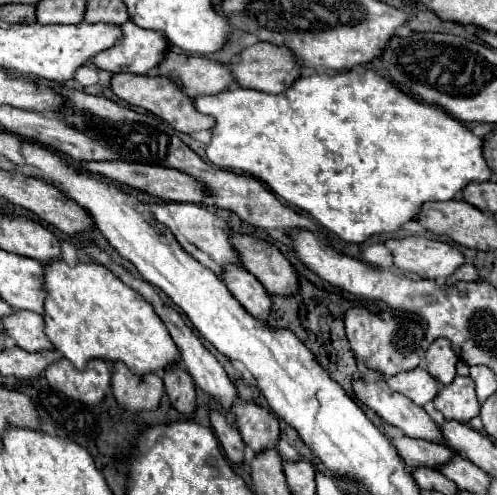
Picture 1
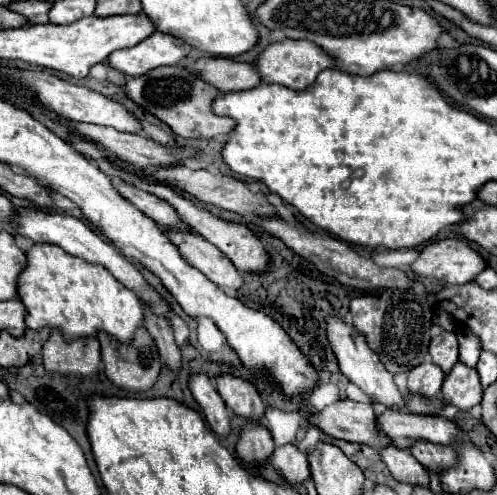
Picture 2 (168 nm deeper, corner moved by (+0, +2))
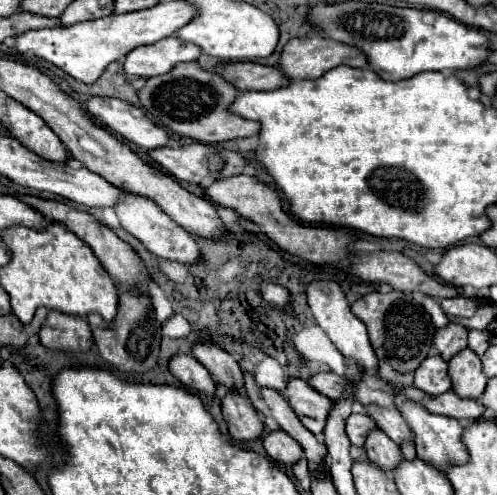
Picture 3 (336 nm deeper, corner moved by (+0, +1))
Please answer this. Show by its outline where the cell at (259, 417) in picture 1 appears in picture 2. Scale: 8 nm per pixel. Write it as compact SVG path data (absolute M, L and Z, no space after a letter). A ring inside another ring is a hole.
M219 374L215 382L217 382L217 390L221 398L235 414L251 422L259 422L263 418L265 404L253 382L233 376L233 374Z

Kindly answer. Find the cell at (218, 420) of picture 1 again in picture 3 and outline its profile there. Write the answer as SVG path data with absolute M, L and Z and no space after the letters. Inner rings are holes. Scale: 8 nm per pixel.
M175 355L169 361L169 371L189 389L201 391L207 397L215 397L215 381L209 371L191 355Z

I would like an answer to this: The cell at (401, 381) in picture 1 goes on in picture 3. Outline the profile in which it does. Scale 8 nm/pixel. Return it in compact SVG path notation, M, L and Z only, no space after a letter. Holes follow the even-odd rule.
M439 355L427 357L415 371L413 385L429 395L441 395L449 391L451 383L449 383L449 373L447 373L447 363L443 363Z

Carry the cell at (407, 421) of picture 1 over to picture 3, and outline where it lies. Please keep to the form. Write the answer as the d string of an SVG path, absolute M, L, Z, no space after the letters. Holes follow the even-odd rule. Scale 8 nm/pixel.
M313 281L309 287L307 287L307 303L311 307L311 313L317 321L317 325L327 333L327 337L331 339L331 343L339 349L339 353L349 359L349 361L355 361L363 373L367 371L377 371L379 369L379 359L377 355L373 353L371 349L371 343L369 343L369 337L367 337L367 329L365 325L351 313L349 305L347 305L347 299L341 291L341 287L335 283L335 281Z

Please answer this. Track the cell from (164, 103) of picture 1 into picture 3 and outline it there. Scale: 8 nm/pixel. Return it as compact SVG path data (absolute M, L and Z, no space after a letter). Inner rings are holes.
M193 63L175 65L169 73L147 79L145 87L139 89L137 95L145 111L155 121L181 137L191 137L201 143L221 143L237 137L251 137L259 131L259 123L247 121L227 111L229 103L237 97L237 89L223 81L223 77L203 71Z

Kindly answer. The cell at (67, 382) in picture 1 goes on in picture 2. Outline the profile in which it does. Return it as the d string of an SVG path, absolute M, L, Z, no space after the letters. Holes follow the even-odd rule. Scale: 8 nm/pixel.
M53 330L43 344L43 362L47 370L59 374L93 376L101 362L99 342L93 336L65 340L59 330Z

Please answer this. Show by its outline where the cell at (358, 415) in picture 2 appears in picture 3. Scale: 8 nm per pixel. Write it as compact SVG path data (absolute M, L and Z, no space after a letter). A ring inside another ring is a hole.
M291 379L283 393L285 393L285 397L289 397L289 403L295 409L301 423L315 435L323 433L327 417L333 407L333 401L329 397L321 395L319 391L315 391L303 379Z

